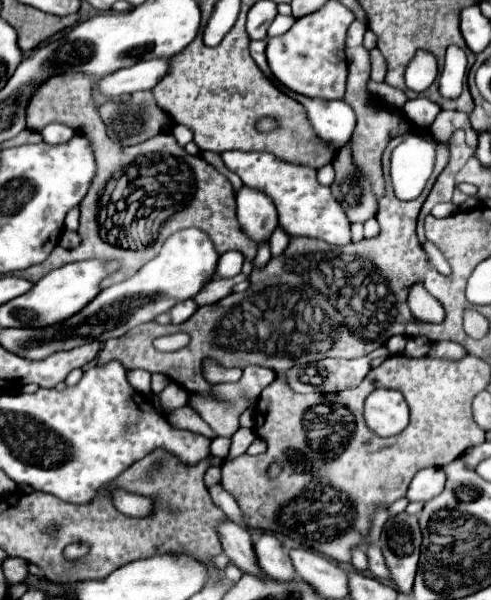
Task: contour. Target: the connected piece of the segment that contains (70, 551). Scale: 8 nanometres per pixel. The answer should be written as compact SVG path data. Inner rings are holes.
M71 543L71 545L67 545L65 551L63 551L63 555L65 555L67 561L81 559L81 557L85 557L87 553L89 553L89 545L87 545L87 543Z

